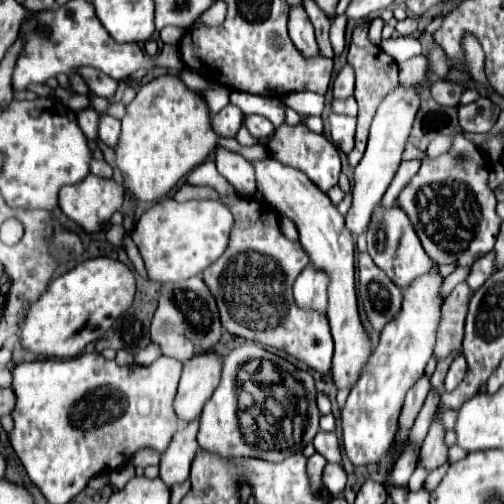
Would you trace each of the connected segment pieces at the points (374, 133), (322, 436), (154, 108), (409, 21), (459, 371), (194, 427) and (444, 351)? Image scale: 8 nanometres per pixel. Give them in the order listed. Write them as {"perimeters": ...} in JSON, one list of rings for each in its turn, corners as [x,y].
{"perimeters":[[[[398,86],[392,94],[388,94],[382,104],[378,106],[378,112],[374,116],[374,122],[370,126],[368,146],[360,160],[360,164],[354,168],[354,186],[352,186],[352,206],[346,214],[346,228],[352,236],[360,236],[366,232],[374,210],[378,208],[388,184],[392,182],[396,168],[402,158],[404,144],[408,142],[408,134],[414,122],[418,110],[418,90],[408,90]]],[[[318,432],[314,438],[314,448],[322,454],[328,462],[340,462],[340,446],[334,432]]],[[[160,76],[138,88],[136,98],[126,106],[122,134],[114,150],[114,164],[124,176],[126,194],[140,202],[164,198],[176,182],[202,164],[212,152],[218,136],[212,132],[204,100],[182,84],[178,76]]],[[[404,18],[404,20],[400,20],[400,22],[396,22],[396,34],[400,34],[400,36],[412,36],[414,32],[418,32],[418,22],[414,20],[414,18]]],[[[458,354],[452,364],[450,364],[450,370],[448,370],[448,376],[446,376],[446,390],[454,390],[466,376],[466,370],[468,370],[468,364],[464,360],[462,354]]],[[[198,420],[194,424],[184,424],[174,434],[168,450],[160,458],[160,480],[170,488],[174,484],[180,484],[182,480],[188,480],[190,464],[194,460],[194,452],[198,452],[196,442],[198,432]]],[[[462,282],[442,304],[442,316],[436,330],[436,346],[434,346],[434,358],[438,362],[462,350],[468,298],[470,298],[470,288],[466,288],[466,284]]]]}

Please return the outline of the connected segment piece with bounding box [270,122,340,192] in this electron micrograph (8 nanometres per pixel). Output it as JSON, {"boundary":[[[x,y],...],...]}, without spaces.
{"boundary":[[[284,122],[278,128],[278,138],[270,140],[270,152],[276,156],[276,160],[282,160],[284,164],[290,164],[292,168],[306,172],[306,176],[310,176],[310,180],[314,184],[318,184],[318,188],[322,192],[328,192],[332,186],[338,184],[338,176],[340,176],[338,148],[328,138],[324,138],[322,134],[308,130],[304,124],[290,126]]]}

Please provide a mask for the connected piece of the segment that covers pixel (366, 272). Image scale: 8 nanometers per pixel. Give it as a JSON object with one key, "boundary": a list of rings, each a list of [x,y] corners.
{"boundary":[[[368,254],[358,256],[358,294],[370,326],[380,332],[402,308],[402,290],[386,280],[386,274],[370,260]]]}

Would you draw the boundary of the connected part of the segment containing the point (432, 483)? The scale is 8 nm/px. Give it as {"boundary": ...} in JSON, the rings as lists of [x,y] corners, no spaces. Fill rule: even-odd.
{"boundary":[[[444,464],[444,466],[440,466],[440,468],[436,468],[436,470],[432,470],[432,472],[428,474],[428,478],[426,478],[426,482],[424,482],[424,486],[426,486],[428,492],[432,492],[432,490],[440,484],[442,476],[446,474],[446,470],[448,470],[448,464]]]}

